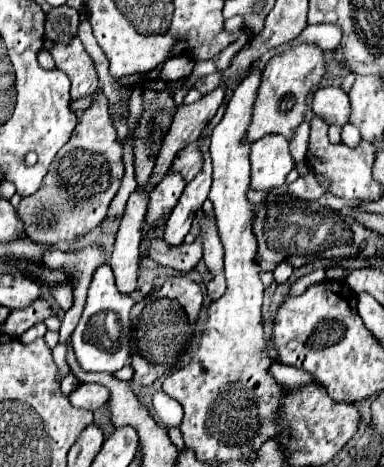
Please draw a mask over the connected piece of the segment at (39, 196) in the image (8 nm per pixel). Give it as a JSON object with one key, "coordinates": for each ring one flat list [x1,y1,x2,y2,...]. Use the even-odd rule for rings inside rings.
{"coordinates":[[98,92,92,108,84,112,68,144,54,156,42,188,32,196,22,198,16,208,28,238,42,244,58,244,62,240,76,240,96,228,104,220,106,210,120,188,122,174,122,142,110,120,108,100]]}

